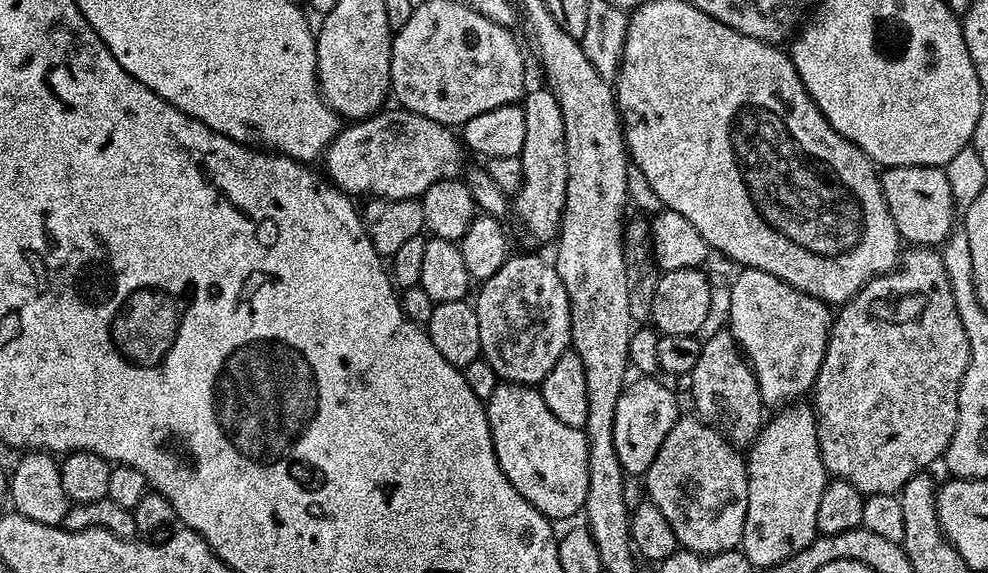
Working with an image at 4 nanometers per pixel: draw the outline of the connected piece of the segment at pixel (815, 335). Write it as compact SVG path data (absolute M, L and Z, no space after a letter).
M744 270L740 277L737 278L736 281L732 284L732 293L728 296L728 324L727 327L730 329L733 338L735 338L737 344L740 346L740 351L744 354L744 359L748 361L748 365L752 367L752 373L756 376L756 378L768 378L768 376L772 376L772 374L778 374L778 372L782 372L782 370L778 370L780 368L780 364L784 364L784 362L778 362L778 354L782 352L782 350L776 350L776 348L786 348L786 370L788 368L792 368L792 366L822 366L822 362L818 362L818 358L824 357L824 351L826 350L826 346L828 345L828 333L830 331L830 312L825 305L821 304L819 300L814 300L811 297L806 297L802 294L796 292L795 289L789 288L784 282L778 279L775 275L769 274L766 272L748 272L752 270Z

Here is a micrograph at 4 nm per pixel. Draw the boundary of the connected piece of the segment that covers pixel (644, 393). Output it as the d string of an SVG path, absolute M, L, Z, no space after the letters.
M640 384L621 392L618 404L614 406L613 442L618 454L620 469L625 477L643 477L654 462L662 442L676 424L676 400L660 384Z

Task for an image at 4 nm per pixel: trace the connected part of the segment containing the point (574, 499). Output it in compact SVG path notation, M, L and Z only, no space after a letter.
M497 383L494 394L486 401L490 438L498 466L510 486L531 508L537 508L545 521L568 520L581 515L588 490L588 437L579 428L567 428L558 422L532 386Z

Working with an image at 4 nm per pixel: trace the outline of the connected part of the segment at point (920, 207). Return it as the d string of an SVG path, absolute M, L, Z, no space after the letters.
M892 174L882 184L884 201L892 225L901 241L912 246L940 246L953 231L952 207L954 202L945 177L940 174Z

